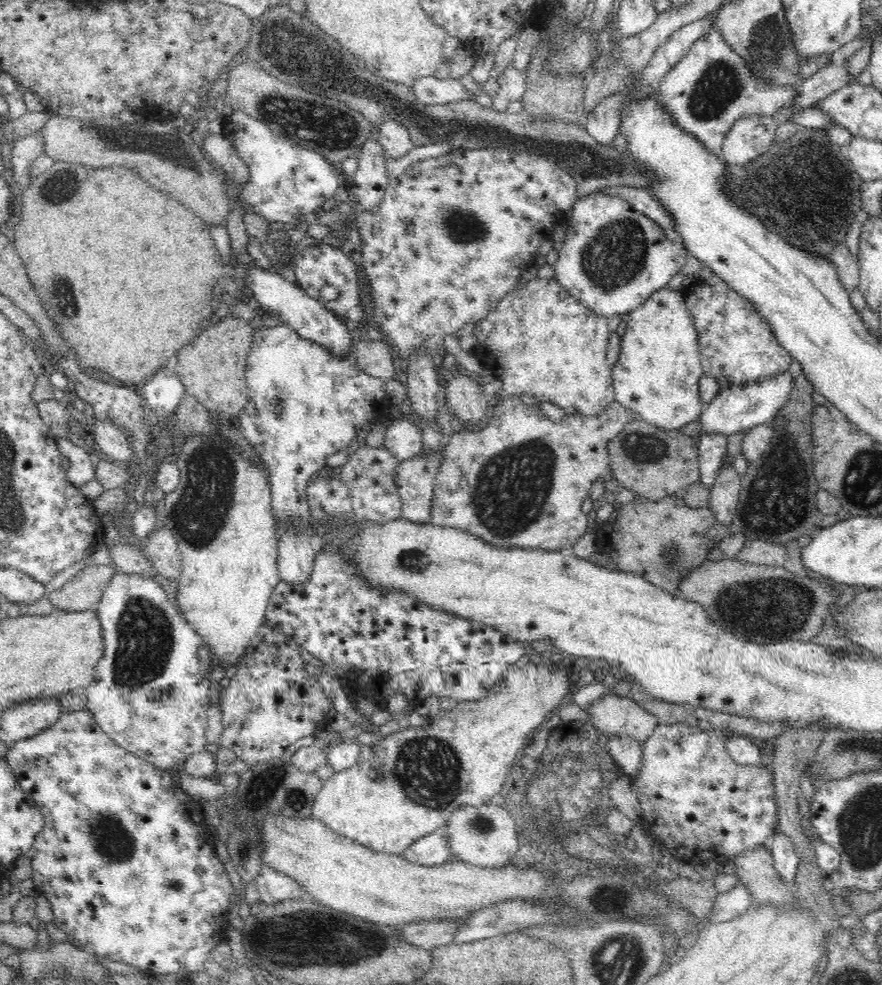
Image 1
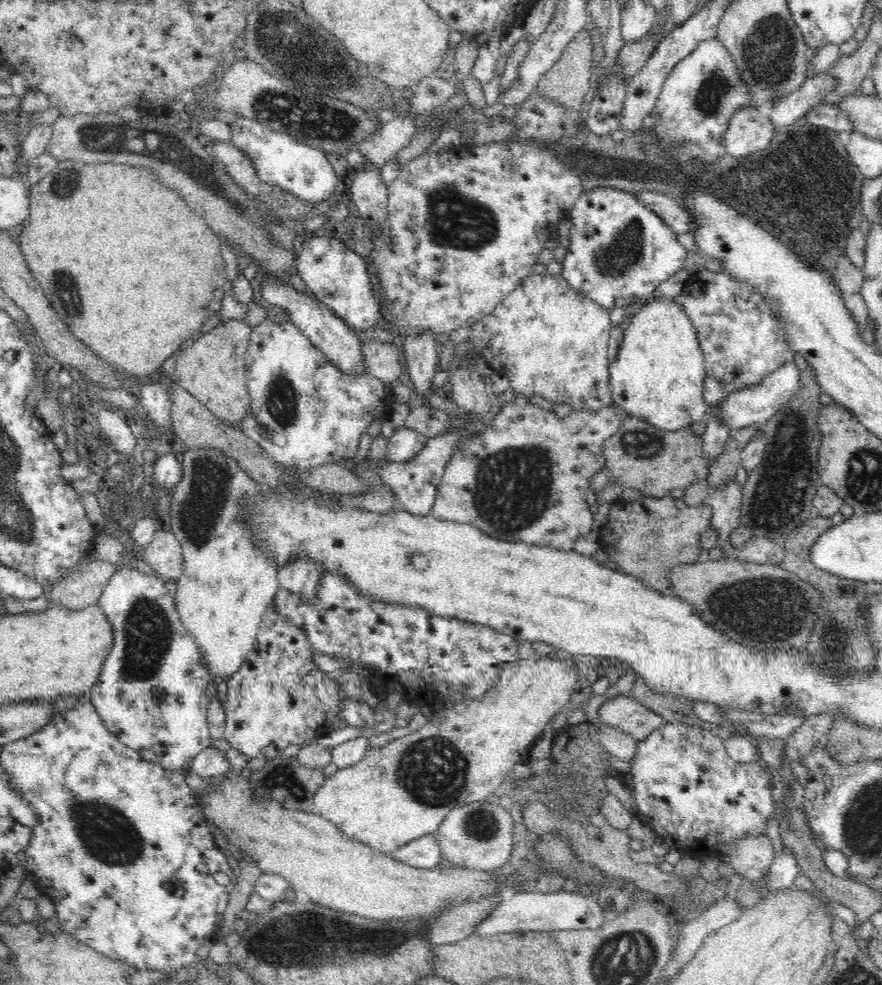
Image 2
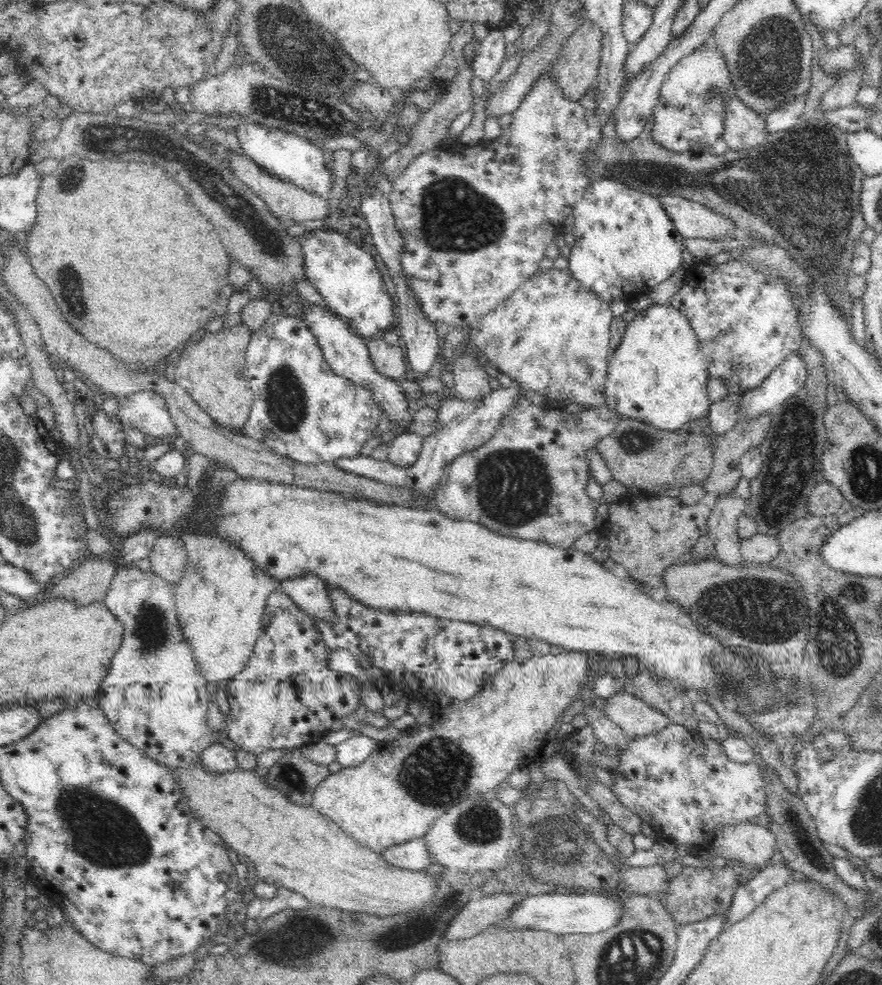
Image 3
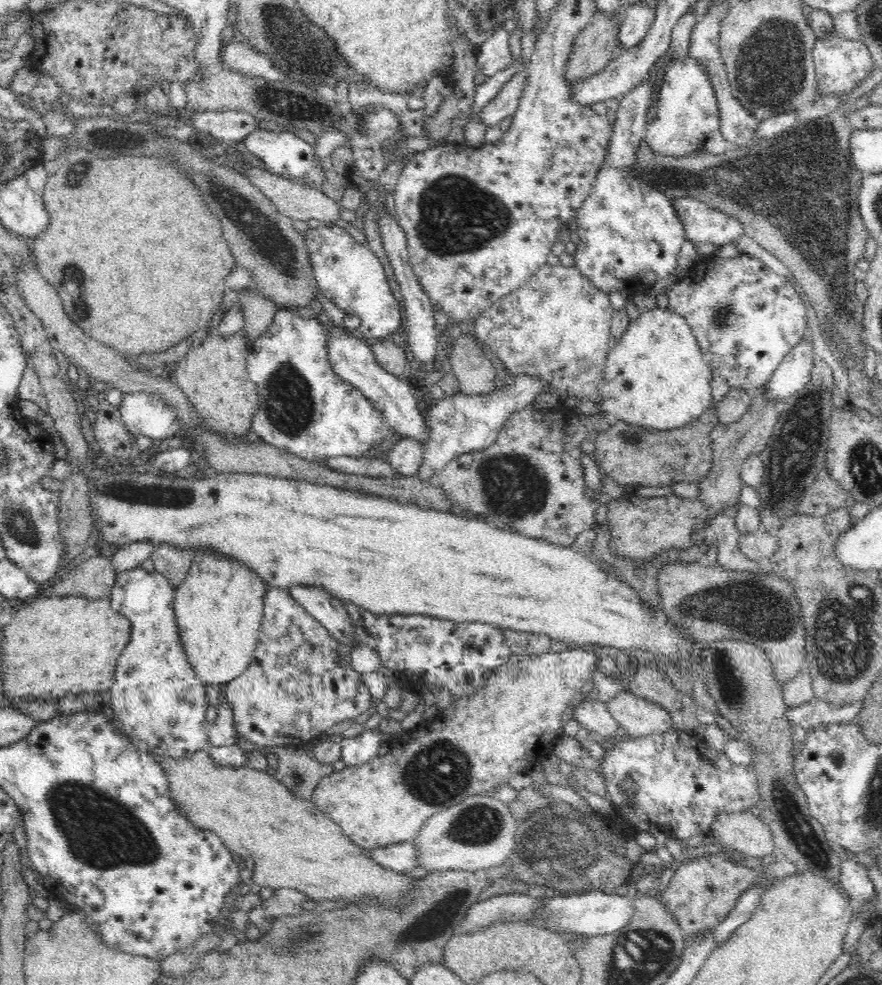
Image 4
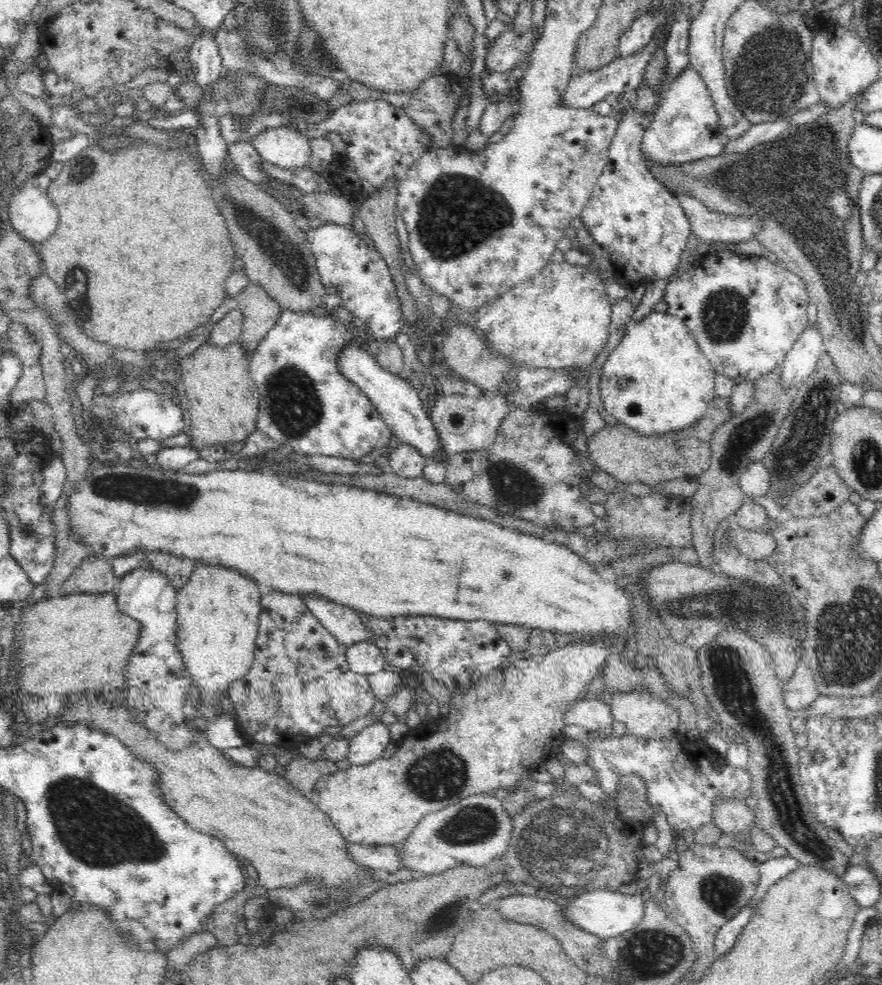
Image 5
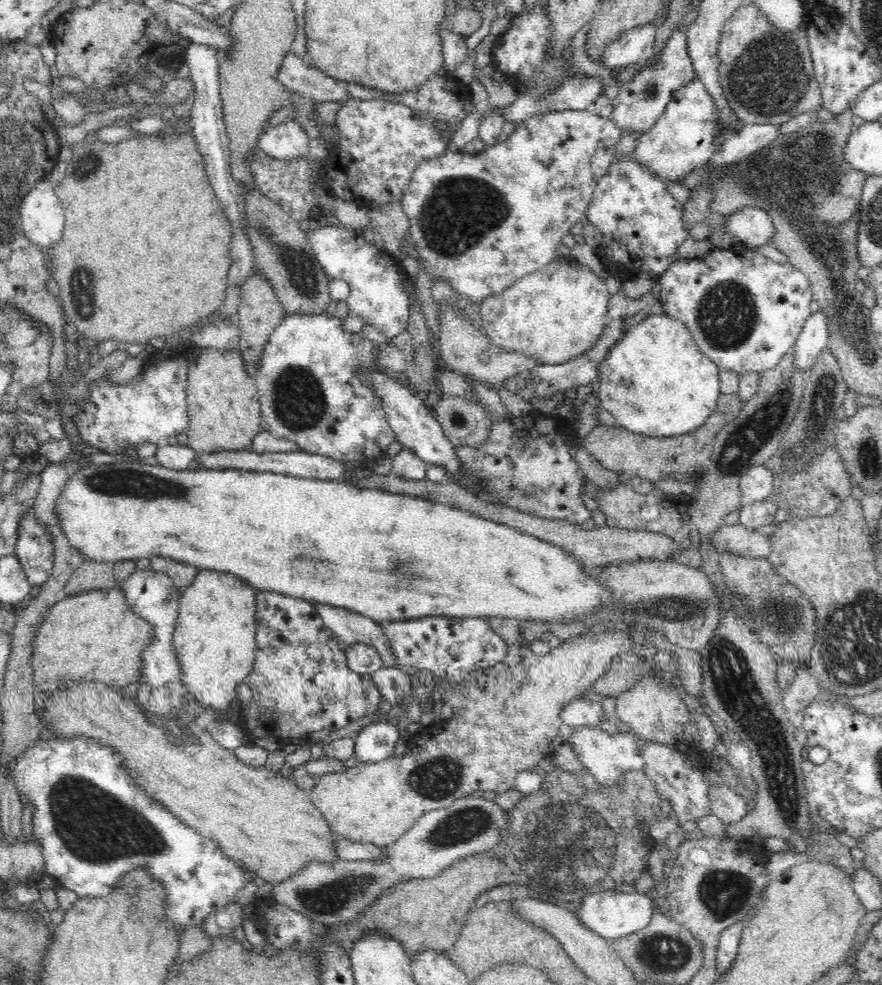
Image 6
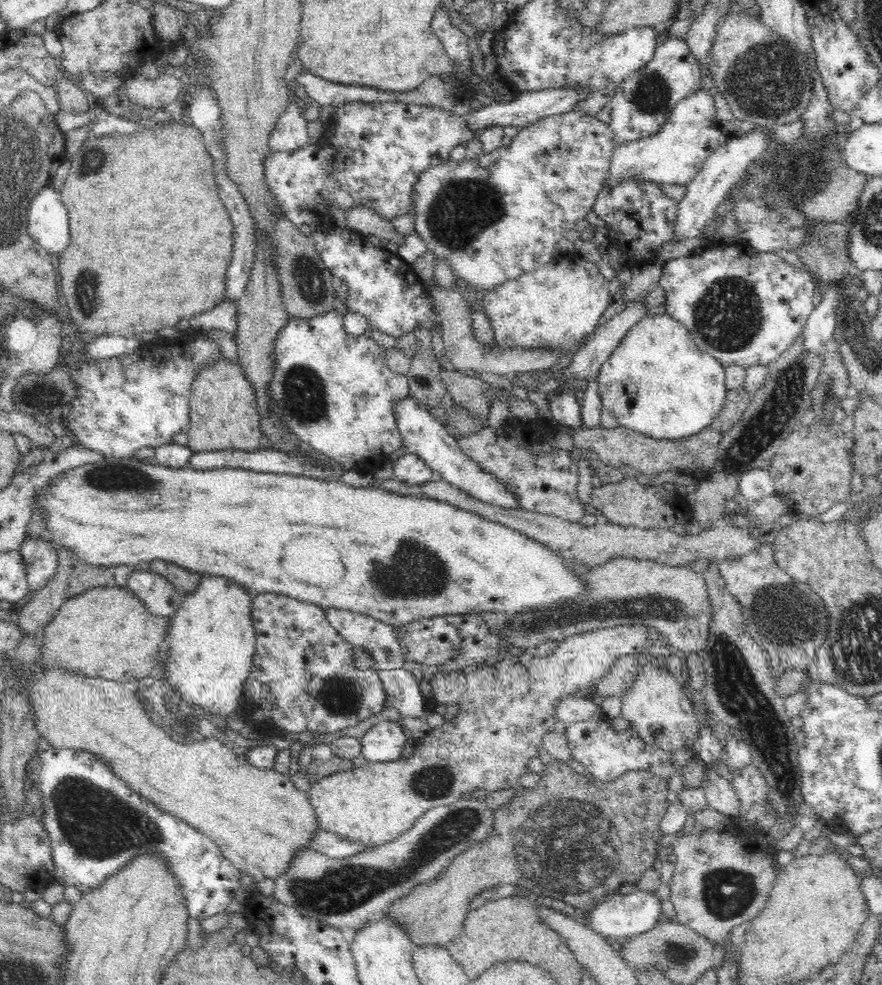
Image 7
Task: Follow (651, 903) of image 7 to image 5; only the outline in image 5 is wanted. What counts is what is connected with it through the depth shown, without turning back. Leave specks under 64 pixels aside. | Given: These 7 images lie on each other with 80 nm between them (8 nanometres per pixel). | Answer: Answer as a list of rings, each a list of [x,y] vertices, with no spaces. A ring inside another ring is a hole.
[[[598,889],[568,900],[558,904],[567,920],[574,926],[590,934],[595,934],[602,939],[612,938],[632,930],[644,916],[644,901],[638,892],[634,895],[629,895],[618,891]]]

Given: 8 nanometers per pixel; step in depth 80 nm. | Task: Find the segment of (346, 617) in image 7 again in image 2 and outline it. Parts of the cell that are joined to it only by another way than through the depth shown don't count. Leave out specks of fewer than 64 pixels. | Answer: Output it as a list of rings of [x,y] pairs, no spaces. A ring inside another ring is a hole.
[[[302,554],[300,558],[277,568],[280,587],[300,593],[308,601],[311,601],[317,593],[320,573],[320,569],[314,565],[314,562]]]

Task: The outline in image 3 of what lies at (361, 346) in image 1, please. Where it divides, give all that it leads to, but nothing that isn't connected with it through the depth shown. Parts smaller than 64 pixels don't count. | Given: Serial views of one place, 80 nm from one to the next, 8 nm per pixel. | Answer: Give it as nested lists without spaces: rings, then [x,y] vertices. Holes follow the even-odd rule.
[[[367,338],[365,341],[374,368],[386,378],[404,381],[407,360],[402,345],[388,344],[383,338]]]

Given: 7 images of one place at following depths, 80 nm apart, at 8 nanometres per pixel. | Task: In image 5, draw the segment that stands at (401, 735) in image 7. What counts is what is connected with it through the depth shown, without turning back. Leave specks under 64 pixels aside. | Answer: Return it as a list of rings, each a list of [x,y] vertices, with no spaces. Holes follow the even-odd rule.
[[[377,722],[364,727],[355,736],[347,739],[347,759],[355,766],[370,764],[382,757],[382,752],[392,740],[384,723]]]

